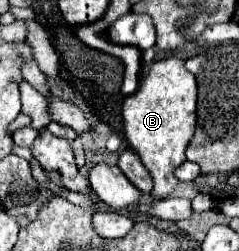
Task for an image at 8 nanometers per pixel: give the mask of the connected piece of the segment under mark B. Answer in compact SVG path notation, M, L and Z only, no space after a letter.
M179 57L155 61L151 65L147 77L141 81L139 89L133 95L125 97L125 101L123 101L125 139L129 141L133 151L141 157L143 165L153 175L153 181L155 181L155 187L151 191L153 201L167 199L175 191L175 187L179 183L179 179L175 177L175 169L179 165L183 165L183 161L185 161L185 149L187 149L187 145L195 133L195 123L197 123L197 81L195 81L195 75L191 75L185 69L185 61Z

